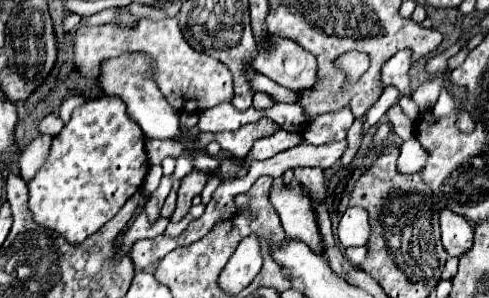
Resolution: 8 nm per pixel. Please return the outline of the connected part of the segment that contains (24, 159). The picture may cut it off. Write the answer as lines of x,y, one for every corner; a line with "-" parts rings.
40,135
20,153
18,167
20,167
20,175
26,183
32,181
32,177
38,173
38,169
48,159
50,145
52,145
52,135

